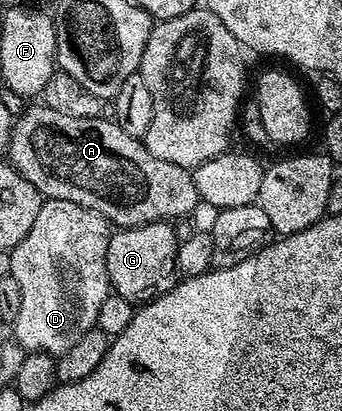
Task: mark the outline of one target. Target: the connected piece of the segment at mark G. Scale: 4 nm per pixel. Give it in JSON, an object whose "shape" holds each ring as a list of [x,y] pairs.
{"shape":[[[165,220],[141,224],[135,228],[118,228],[108,242],[108,278],[113,295],[128,298],[135,306],[151,303],[165,292],[175,291],[176,254],[179,242],[175,225]]]}

